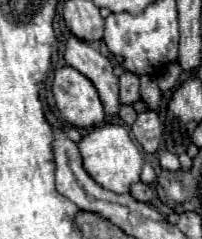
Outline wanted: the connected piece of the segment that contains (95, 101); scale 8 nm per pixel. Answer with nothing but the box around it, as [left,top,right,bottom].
[52,66,106,128]

